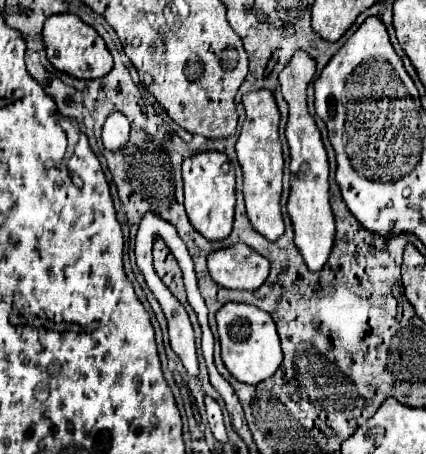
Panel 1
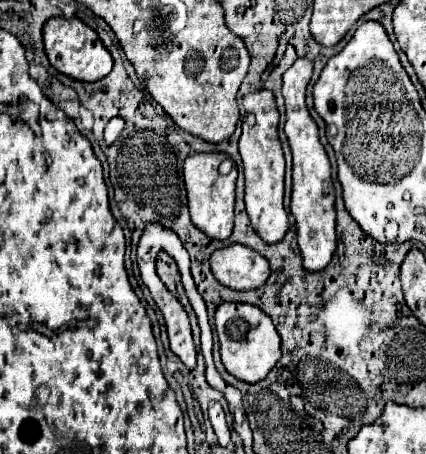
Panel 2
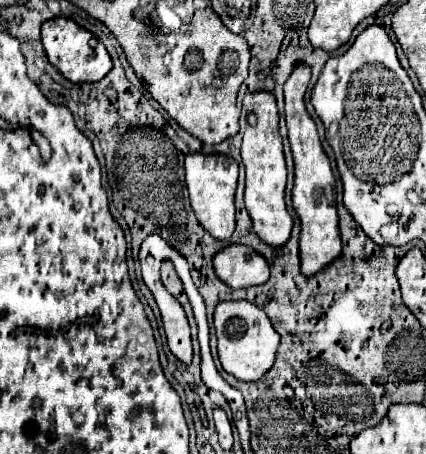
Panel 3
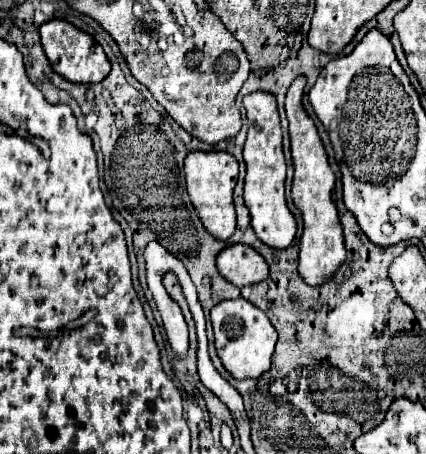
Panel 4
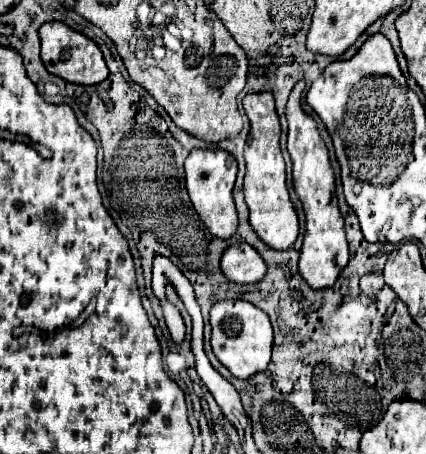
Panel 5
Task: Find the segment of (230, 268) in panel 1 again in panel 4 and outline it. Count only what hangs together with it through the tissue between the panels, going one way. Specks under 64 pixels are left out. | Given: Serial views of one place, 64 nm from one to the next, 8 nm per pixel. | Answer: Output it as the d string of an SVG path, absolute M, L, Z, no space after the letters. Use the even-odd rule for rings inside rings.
M232 244L216 258L218 272L234 286L252 286L268 278L266 260L246 244Z

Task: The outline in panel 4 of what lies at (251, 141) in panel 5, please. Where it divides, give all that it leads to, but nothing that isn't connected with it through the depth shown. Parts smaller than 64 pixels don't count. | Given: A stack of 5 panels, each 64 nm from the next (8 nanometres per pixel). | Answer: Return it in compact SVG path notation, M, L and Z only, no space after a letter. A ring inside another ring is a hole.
M252 92L244 96L246 116L252 122L248 128L248 138L244 144L246 180L244 180L244 202L250 210L252 228L256 236L272 248L288 248L296 234L296 220L286 206L284 180L286 180L286 160L282 152L282 130L276 108L276 98L268 92Z

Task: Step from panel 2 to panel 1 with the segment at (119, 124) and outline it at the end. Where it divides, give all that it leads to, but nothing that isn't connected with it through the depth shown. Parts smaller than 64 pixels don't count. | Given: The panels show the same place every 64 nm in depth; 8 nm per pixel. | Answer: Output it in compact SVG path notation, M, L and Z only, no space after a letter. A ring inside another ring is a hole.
M112 112L102 128L102 142L104 148L110 152L118 152L122 150L130 140L130 122L124 114L120 112Z

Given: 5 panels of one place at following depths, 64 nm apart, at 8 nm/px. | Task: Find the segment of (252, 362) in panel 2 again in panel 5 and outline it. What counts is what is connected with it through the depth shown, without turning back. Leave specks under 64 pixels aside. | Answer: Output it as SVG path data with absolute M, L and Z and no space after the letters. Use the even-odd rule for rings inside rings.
M224 300L216 302L210 310L212 324L212 350L216 358L236 376L252 378L258 372L264 372L270 364L270 352L274 344L274 330L268 316L246 300Z

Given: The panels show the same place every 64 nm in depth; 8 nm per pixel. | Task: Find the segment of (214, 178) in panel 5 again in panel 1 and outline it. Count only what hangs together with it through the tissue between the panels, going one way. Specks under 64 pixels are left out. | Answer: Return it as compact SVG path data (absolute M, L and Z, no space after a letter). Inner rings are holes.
M196 152L186 158L182 164L182 180L184 180L184 206L190 218L190 224L206 238L206 240L222 240L232 232L234 222L234 168L228 172L222 166L228 162L224 152Z

